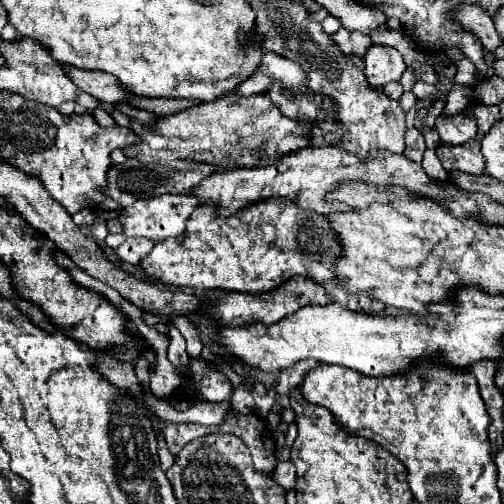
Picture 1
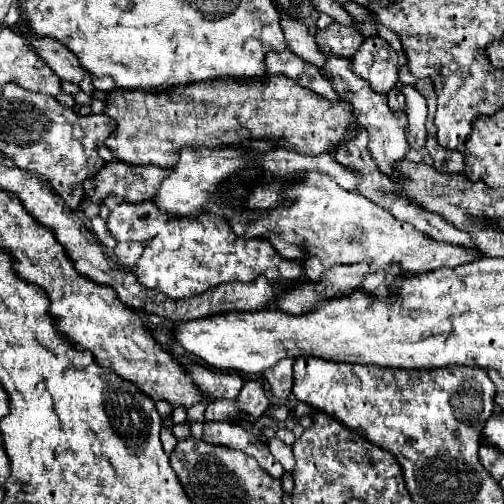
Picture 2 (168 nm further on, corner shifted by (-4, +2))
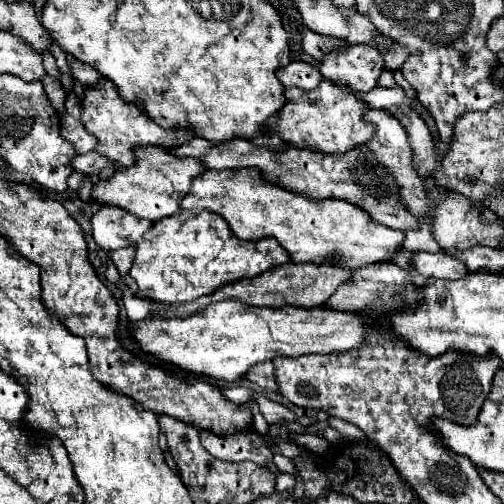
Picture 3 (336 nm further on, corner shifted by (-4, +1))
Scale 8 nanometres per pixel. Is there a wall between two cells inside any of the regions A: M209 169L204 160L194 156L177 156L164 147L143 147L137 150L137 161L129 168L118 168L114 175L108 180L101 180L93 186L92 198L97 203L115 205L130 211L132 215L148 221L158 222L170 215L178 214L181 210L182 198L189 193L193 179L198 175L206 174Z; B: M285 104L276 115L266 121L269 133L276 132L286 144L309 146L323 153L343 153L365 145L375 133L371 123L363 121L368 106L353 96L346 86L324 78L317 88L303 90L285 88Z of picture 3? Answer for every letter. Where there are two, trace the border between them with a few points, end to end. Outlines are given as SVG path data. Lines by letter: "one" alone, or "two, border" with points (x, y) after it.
A: one
B: one

